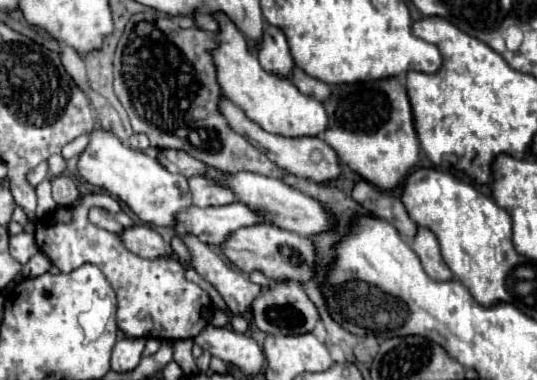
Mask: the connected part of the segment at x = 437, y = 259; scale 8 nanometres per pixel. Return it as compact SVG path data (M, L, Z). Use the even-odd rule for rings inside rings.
M417 227L417 233L413 237L413 251L417 253L425 273L435 279L435 281L449 281L453 275L447 269L441 251L439 251L439 241L437 237L427 229L427 227Z

